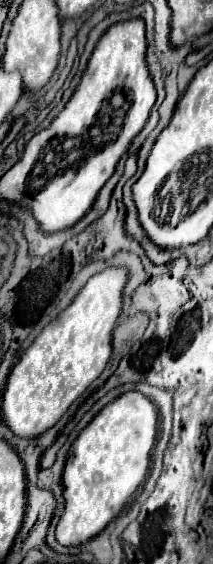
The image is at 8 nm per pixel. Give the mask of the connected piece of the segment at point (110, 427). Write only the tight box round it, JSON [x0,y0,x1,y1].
[56,392,158,546]

